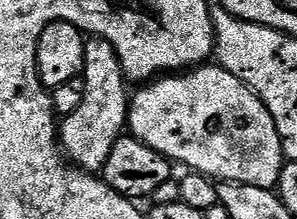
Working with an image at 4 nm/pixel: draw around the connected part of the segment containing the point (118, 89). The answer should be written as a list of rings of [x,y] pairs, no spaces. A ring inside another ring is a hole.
[[[94,38],[91,39],[84,47],[84,70],[82,73],[82,77],[85,82],[85,90],[84,90],[84,98],[82,98],[82,102],[80,102],[77,110],[72,114],[67,114],[63,117],[61,124],[58,128],[58,136],[63,146],[63,149],[67,152],[69,159],[74,161],[81,169],[84,169],[88,172],[98,172],[103,169],[106,161],[109,160],[110,151],[113,149],[113,146],[117,143],[120,137],[123,135],[124,129],[127,127],[128,119],[129,119],[129,105],[130,105],[130,90],[127,90],[126,86],[128,86],[127,77],[124,75],[123,63],[120,57],[117,55],[116,51],[112,47],[108,41]]]

